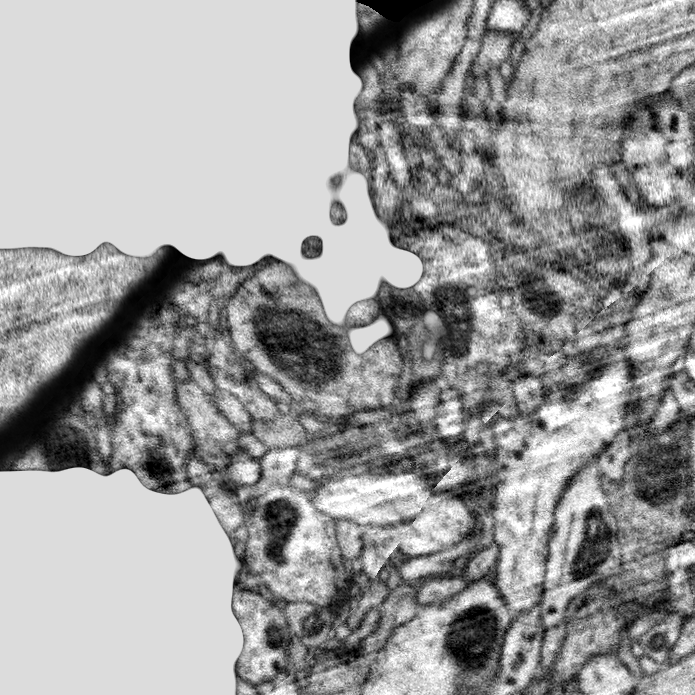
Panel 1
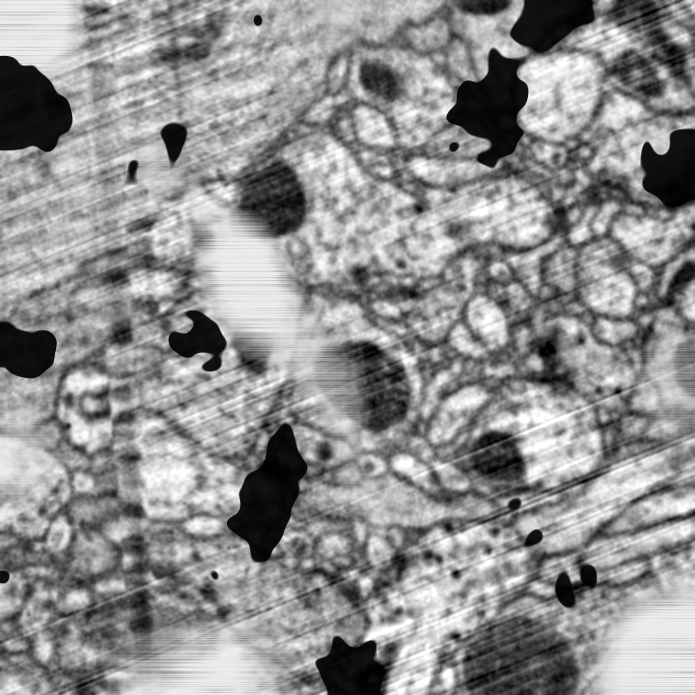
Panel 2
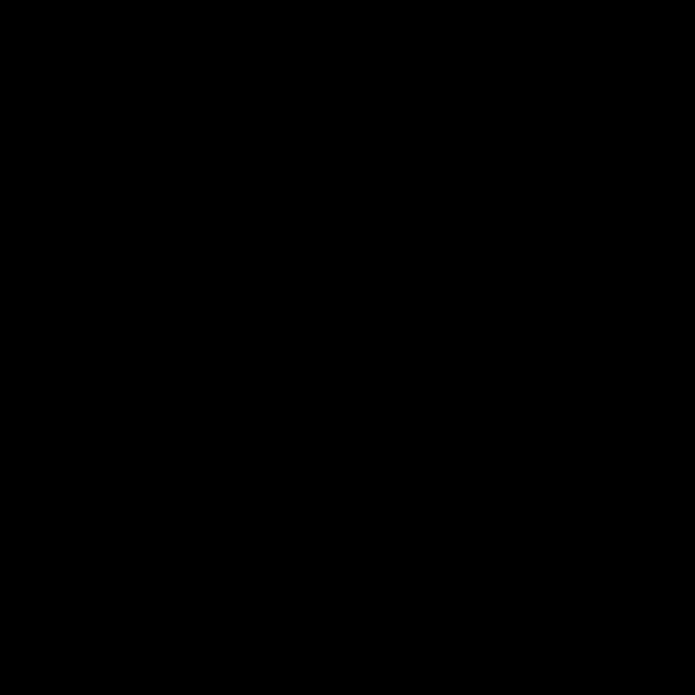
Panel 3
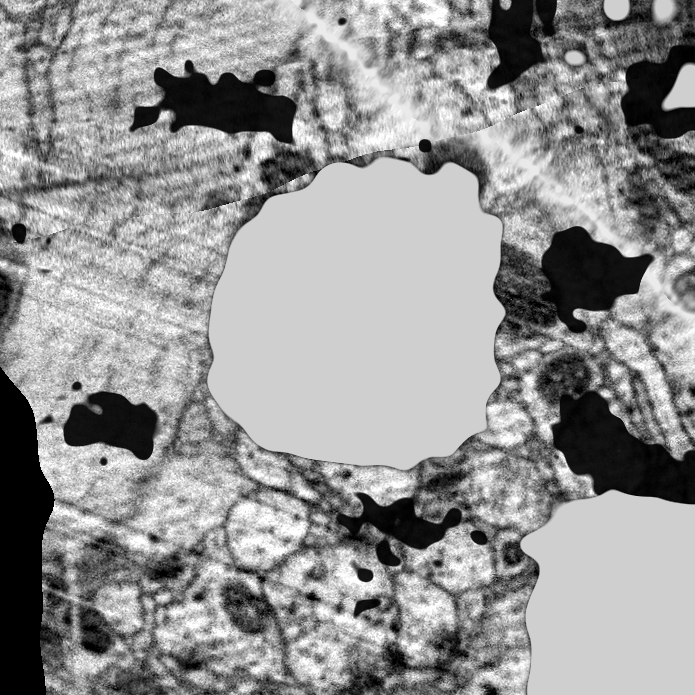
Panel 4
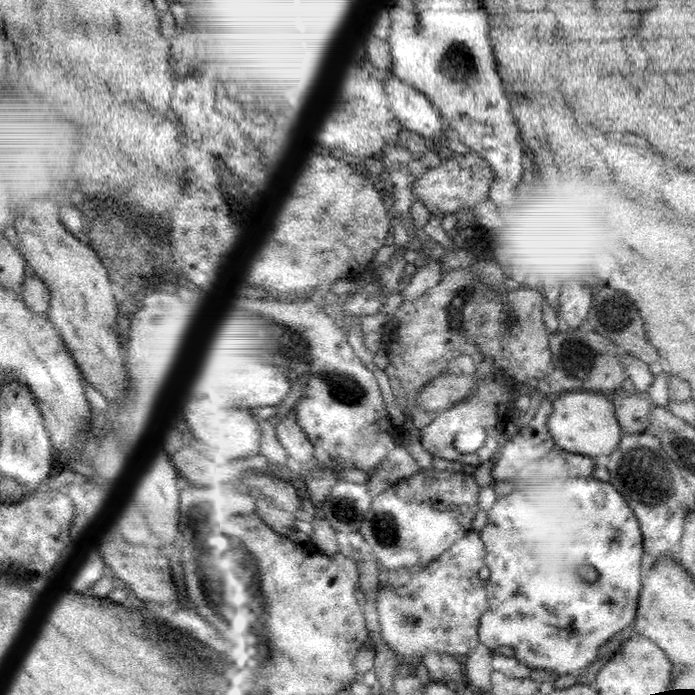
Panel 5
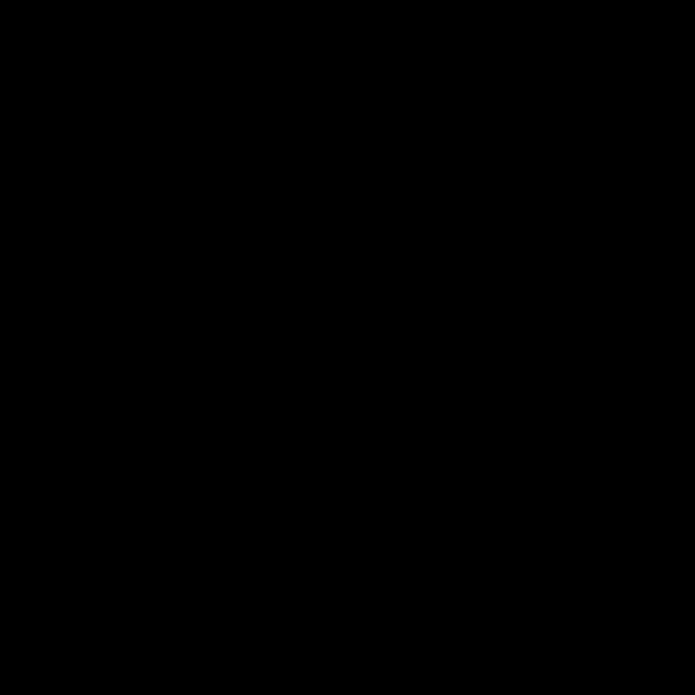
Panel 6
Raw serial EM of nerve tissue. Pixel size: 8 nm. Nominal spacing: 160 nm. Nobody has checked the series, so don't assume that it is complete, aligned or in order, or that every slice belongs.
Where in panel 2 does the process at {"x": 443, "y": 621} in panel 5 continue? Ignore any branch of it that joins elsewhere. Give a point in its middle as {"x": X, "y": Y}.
{"x": 649, "y": 240}

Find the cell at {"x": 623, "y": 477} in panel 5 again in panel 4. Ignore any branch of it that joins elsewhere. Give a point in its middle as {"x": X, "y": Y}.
{"x": 224, "y": 621}

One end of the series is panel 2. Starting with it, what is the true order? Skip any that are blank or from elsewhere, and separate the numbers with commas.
2, 4, 1, 5

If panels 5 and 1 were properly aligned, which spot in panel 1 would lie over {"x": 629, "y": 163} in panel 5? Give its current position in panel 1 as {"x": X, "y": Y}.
{"x": 45, "y": 328}

